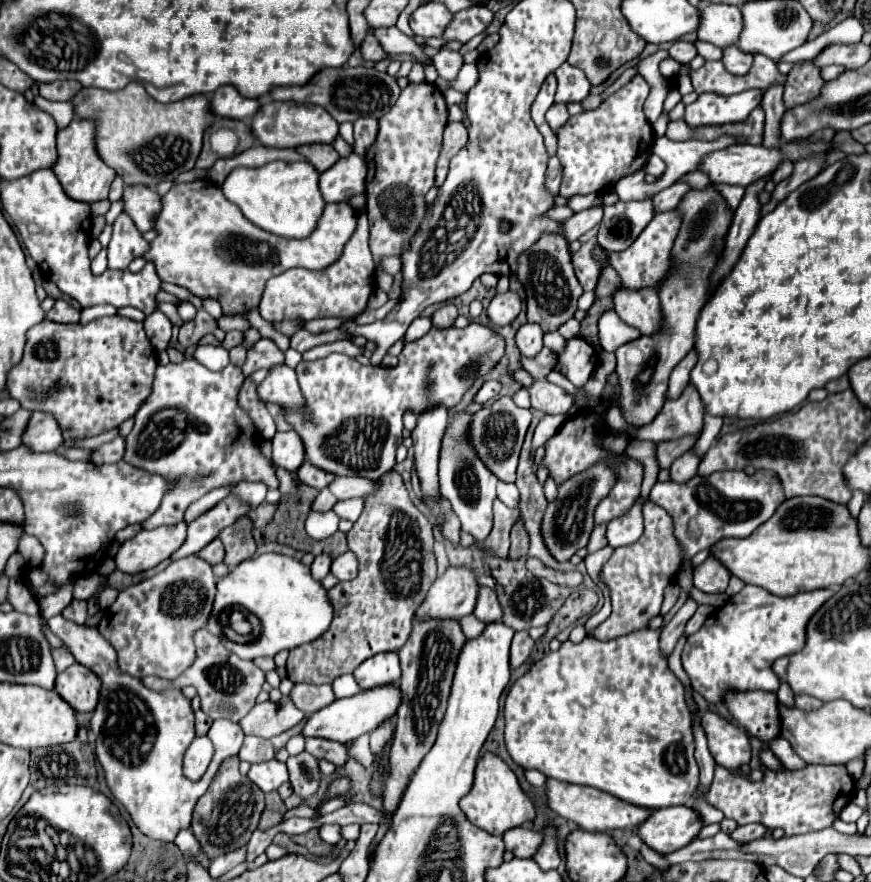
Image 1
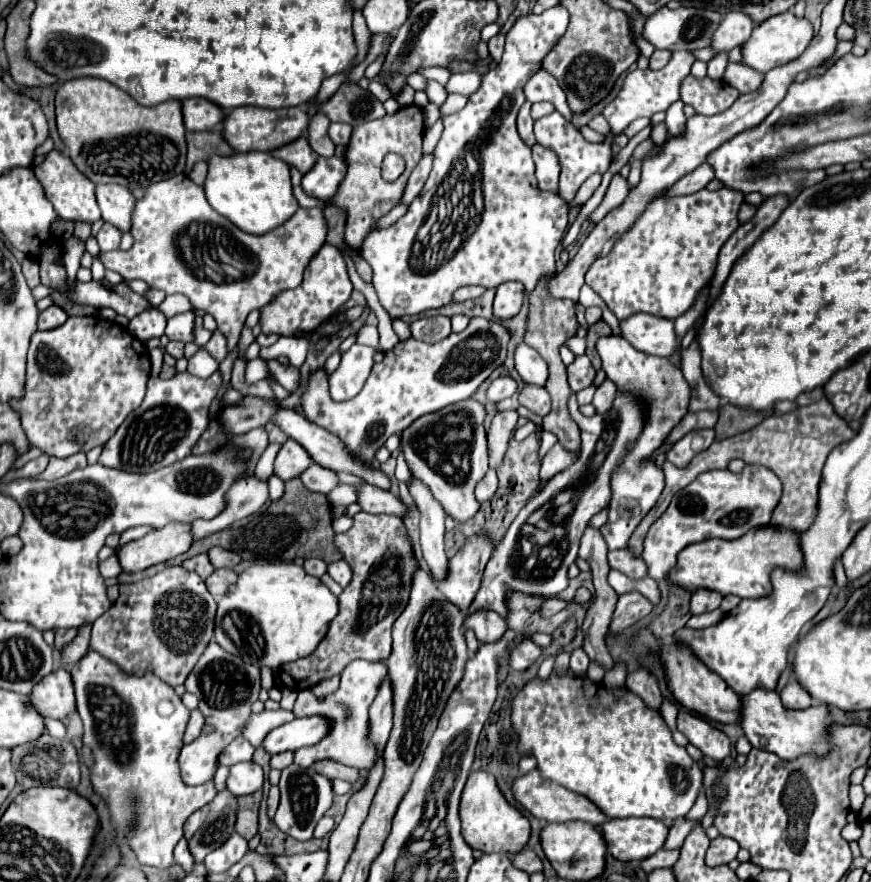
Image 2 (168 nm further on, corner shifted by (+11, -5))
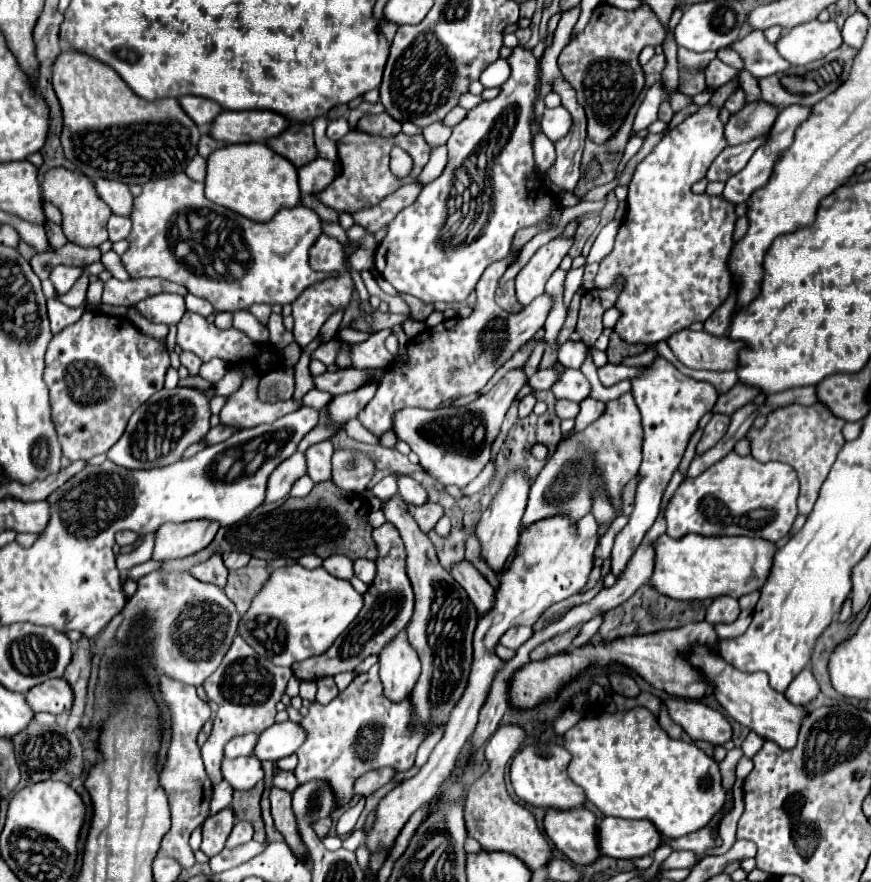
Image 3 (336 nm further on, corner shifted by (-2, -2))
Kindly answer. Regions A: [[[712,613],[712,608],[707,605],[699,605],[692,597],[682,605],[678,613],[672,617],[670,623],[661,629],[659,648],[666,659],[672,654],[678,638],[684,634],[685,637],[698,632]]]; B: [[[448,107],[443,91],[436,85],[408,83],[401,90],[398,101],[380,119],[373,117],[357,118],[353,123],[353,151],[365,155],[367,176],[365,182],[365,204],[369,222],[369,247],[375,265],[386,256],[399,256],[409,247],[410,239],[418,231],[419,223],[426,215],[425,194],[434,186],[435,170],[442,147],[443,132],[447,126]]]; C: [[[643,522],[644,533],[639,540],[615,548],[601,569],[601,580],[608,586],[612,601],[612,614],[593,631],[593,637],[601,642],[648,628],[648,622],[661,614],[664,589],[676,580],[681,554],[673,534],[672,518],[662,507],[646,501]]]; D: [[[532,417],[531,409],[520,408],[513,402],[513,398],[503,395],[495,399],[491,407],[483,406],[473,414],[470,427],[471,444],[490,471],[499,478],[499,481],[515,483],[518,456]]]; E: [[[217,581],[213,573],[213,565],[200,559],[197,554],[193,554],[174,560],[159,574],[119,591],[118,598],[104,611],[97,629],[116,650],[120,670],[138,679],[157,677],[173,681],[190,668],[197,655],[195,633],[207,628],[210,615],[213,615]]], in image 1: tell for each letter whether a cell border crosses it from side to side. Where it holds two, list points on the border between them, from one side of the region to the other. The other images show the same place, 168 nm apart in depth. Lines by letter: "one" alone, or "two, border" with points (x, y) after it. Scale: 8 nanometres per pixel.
A: two, border (699, 605), (685, 623), (683, 633)
B: two, border (379, 119), (377, 134), (365, 155)
C: one
D: one
E: one

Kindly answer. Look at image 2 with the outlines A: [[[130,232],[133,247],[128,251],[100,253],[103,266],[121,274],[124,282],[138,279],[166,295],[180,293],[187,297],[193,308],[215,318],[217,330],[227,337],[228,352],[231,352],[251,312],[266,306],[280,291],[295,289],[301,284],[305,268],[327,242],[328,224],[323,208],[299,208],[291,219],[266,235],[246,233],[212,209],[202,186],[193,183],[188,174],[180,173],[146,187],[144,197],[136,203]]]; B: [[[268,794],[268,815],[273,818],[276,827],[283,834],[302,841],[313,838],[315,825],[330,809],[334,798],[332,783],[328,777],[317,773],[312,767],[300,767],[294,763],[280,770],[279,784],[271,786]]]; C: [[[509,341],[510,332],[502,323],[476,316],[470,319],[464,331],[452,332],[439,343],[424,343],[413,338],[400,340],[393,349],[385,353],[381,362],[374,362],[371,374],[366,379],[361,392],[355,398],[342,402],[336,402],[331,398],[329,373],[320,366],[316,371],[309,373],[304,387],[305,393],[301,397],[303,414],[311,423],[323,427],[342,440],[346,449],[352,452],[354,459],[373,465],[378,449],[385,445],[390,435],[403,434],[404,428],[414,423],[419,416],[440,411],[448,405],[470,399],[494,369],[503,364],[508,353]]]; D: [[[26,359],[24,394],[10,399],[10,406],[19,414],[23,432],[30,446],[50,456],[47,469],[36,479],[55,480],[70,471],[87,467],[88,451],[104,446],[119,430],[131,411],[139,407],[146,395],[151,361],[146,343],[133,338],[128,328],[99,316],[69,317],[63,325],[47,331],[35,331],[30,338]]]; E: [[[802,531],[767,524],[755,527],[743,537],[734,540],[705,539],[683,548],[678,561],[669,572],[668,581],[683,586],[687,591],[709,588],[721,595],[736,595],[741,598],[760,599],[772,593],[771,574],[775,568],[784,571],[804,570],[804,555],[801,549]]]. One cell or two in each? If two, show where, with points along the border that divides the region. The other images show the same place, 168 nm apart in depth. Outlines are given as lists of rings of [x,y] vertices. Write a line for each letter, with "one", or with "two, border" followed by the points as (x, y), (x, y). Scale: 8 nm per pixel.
A: one
B: two, border (278, 785), (279, 801), (273, 817)
C: one
D: two, border (85, 454), (79, 451), (65, 457), (50, 456)
E: one

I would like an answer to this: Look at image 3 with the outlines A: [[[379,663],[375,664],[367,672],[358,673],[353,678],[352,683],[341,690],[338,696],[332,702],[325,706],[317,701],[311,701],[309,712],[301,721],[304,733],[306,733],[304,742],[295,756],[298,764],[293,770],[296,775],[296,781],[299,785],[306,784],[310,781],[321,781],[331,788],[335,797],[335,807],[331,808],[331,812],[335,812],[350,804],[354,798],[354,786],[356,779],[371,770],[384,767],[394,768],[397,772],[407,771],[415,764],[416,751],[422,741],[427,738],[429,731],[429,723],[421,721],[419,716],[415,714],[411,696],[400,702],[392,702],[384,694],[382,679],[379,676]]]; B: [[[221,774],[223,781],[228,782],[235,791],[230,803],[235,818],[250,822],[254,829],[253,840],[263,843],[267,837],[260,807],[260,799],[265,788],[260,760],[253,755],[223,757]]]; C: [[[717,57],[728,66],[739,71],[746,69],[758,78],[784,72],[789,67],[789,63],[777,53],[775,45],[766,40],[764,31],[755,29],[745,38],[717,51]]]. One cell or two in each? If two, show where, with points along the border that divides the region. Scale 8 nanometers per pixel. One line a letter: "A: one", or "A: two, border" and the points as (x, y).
A: one
B: two, border (262, 781), (258, 781), (249, 789), (235, 791)
C: two, border (729, 46), (739, 53), (744, 68)

